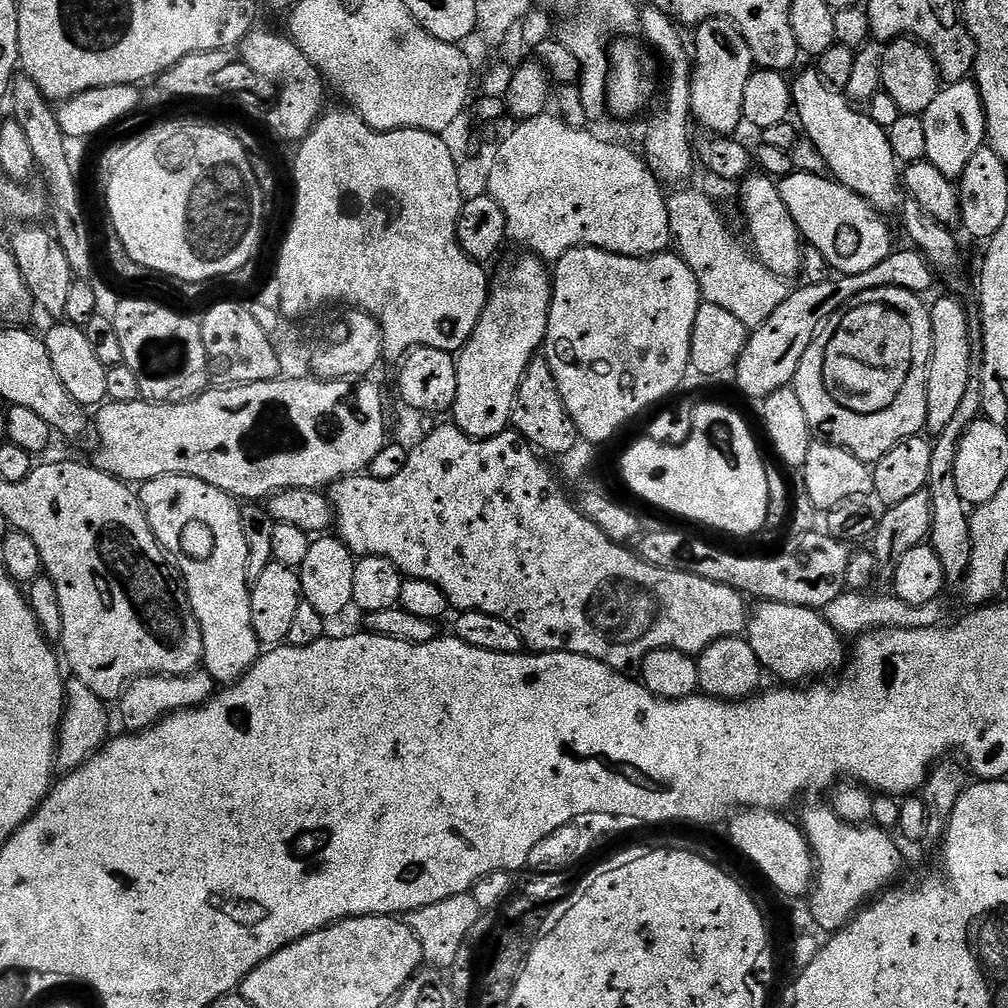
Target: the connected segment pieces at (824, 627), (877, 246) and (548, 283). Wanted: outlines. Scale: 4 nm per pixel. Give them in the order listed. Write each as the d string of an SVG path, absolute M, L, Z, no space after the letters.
M765 600L757 605L757 608L751 609L748 617L746 639L765 673L773 672L780 679L777 681L785 685L800 686L827 677L832 674L827 672L835 668L840 670L845 667L845 637L836 632L817 609L790 606L773 600Z
M793 171L778 180L782 202L798 226L801 237L811 247L822 250L829 269L846 275L858 275L877 266L894 251L892 232L885 217L866 198L854 194L837 180L818 174Z
M520 254L516 261L509 268L501 270L490 284L488 301L482 310L482 318L478 318L478 326L474 326L474 334L470 334L470 338L465 342L463 348L460 349L456 356L456 369L458 370L458 398L454 402L450 416L457 428L460 428L468 436L473 436L476 440L485 440L486 438L494 438L498 434L509 431L512 422L512 408L516 405L516 395L518 394L518 386L522 382L522 378L528 369L528 363L543 349L544 339L546 338L546 330L548 329L548 311L550 310L550 302L552 301L552 277L550 268L545 261L539 256L531 254Z

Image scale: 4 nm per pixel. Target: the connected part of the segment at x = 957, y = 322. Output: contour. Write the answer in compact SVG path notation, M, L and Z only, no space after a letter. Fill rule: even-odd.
M947 294L941 300L931 301L932 314L932 353L928 363L926 378L926 425L927 431L939 434L950 426L950 418L954 418L962 398L966 394L966 386L970 382L970 370L974 366L972 360L972 344L974 337L970 334L970 317L964 309L963 299Z

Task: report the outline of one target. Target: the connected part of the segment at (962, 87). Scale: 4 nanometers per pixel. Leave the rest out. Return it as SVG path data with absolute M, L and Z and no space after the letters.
M975 79L944 84L934 102L930 102L928 109L922 113L922 119L930 133L930 163L938 166L946 178L959 181L966 170L966 162L970 162L970 158L985 147L988 135L982 98Z

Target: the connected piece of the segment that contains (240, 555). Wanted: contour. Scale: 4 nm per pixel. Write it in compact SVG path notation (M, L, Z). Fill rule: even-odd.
M163 476L143 481L139 485L138 495L150 522L150 530L154 530L164 551L171 554L178 565L192 613L202 630L203 671L210 673L217 685L231 686L242 679L251 670L253 662L262 655L262 645L254 634L254 622L250 622L248 547L246 534L242 534L241 505L227 492L210 486L210 482L189 476Z

